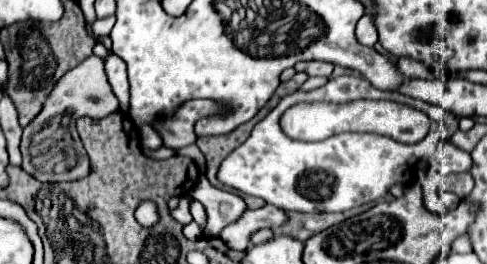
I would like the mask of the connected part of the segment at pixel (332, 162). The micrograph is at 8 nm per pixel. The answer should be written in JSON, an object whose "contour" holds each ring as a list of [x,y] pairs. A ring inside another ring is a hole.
{"contour":[[[338,76],[330,78],[328,84],[314,88],[310,92],[296,90],[290,96],[284,96],[280,104],[254,126],[252,134],[244,144],[240,144],[234,152],[230,152],[220,168],[218,180],[234,190],[240,190],[250,196],[260,196],[268,204],[274,204],[288,212],[346,212],[356,206],[376,202],[390,194],[390,188],[396,184],[406,184],[406,174],[424,158],[436,152],[436,146],[442,140],[448,140],[458,130],[458,116],[442,110],[440,106],[414,100],[400,92],[384,92],[374,88],[362,76]],[[358,98],[370,100],[394,100],[402,104],[410,104],[426,112],[432,120],[430,132],[424,140],[416,144],[402,144],[394,138],[368,134],[368,132],[344,132],[334,134],[322,142],[294,142],[286,138],[280,130],[280,116],[286,108],[296,102],[350,102]]]}

